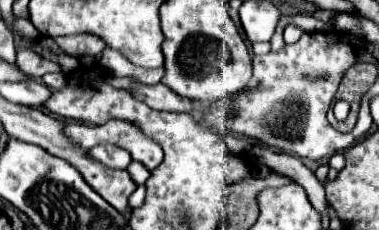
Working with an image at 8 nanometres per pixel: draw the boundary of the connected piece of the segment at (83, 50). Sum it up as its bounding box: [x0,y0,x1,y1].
[54,33,106,57]

